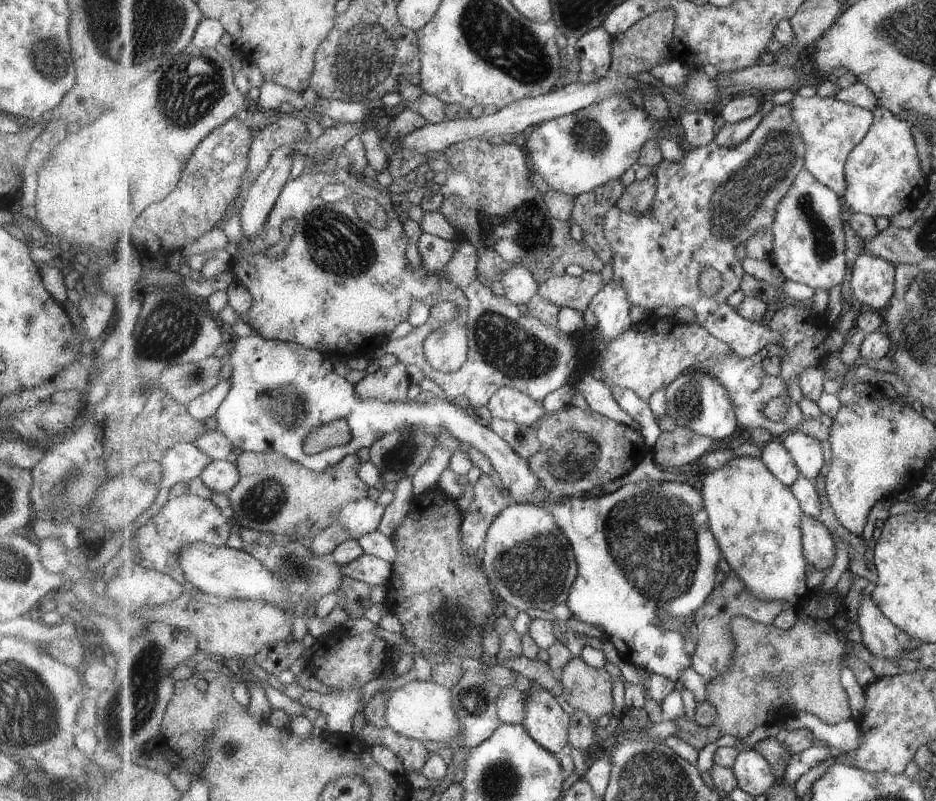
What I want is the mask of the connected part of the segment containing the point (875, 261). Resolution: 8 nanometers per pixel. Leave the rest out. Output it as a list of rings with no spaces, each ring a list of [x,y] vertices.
[[[862,253],[852,268],[852,301],[874,309],[886,307],[896,290],[896,266],[878,255]]]

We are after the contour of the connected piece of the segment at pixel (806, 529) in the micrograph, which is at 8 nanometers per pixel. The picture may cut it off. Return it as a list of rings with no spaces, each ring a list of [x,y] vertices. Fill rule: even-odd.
[[[805,517],[802,520],[802,542],[806,560],[817,570],[829,572],[837,560],[833,533],[820,519]]]

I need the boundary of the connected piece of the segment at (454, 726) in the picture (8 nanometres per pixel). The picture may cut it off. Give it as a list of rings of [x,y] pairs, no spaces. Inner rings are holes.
[[[433,681],[406,683],[391,692],[386,700],[384,717],[387,726],[402,736],[428,742],[448,743],[460,734],[460,723],[452,704],[452,690]]]

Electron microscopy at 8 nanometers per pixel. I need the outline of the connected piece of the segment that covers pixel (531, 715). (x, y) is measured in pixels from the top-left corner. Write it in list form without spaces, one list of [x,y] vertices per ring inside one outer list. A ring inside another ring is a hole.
[[[530,683],[525,702],[526,718],[523,726],[530,736],[548,752],[563,755],[570,743],[571,715],[563,710],[556,694]]]

